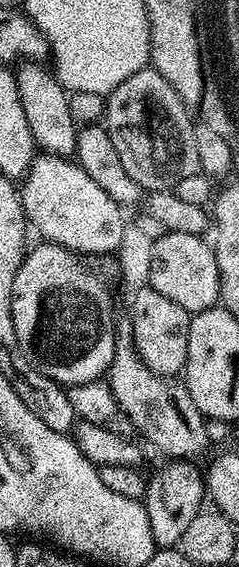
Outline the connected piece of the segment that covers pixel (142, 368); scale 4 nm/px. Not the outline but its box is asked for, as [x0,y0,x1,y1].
[105,326,208,458]

